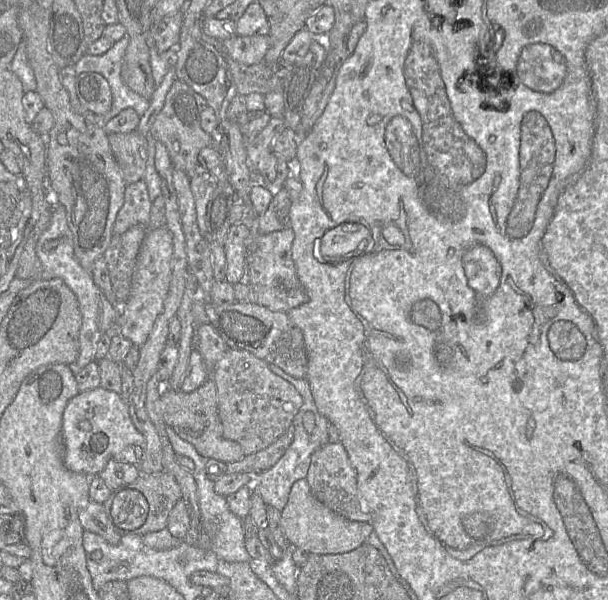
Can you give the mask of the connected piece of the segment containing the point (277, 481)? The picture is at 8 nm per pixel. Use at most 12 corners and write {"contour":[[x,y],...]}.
{"contour":[[274,364],[274,374],[303,398],[292,443],[251,485],[282,511],[292,485],[306,479],[311,455],[330,443],[307,379]]}

